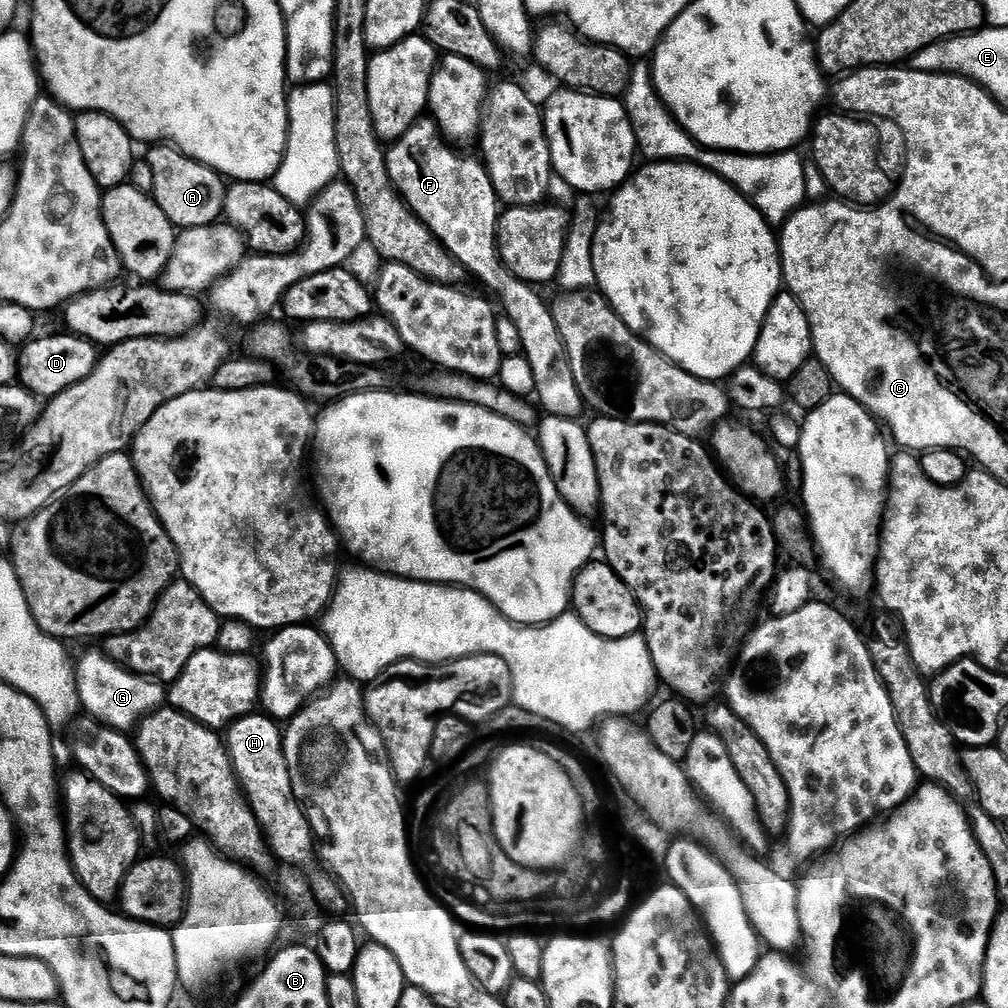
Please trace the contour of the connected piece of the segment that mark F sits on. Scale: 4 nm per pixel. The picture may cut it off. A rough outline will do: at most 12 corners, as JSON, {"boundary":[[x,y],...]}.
{"boundary":[[417,119],[387,149],[412,213],[504,288],[549,416],[586,412],[549,301],[500,259],[488,169]]}

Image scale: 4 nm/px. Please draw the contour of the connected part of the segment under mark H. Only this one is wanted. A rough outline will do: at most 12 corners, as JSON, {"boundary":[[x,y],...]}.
{"boundary":[[267,714],[226,728],[226,747],[267,847],[313,851],[292,794],[282,728]]}

